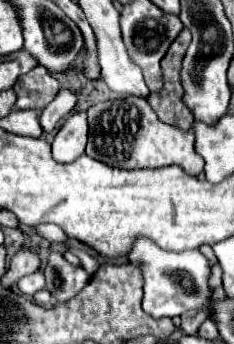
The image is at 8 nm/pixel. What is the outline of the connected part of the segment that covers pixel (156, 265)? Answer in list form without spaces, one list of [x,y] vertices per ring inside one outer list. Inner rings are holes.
[[[139,239],[133,245],[133,251],[129,253],[131,261],[141,261],[143,265],[143,277],[145,277],[145,295],[143,295],[143,311],[155,319],[159,317],[175,317],[181,315],[183,309],[197,309],[205,305],[205,299],[209,297],[209,265],[207,259],[197,249],[187,251],[165,251],[149,239]]]

